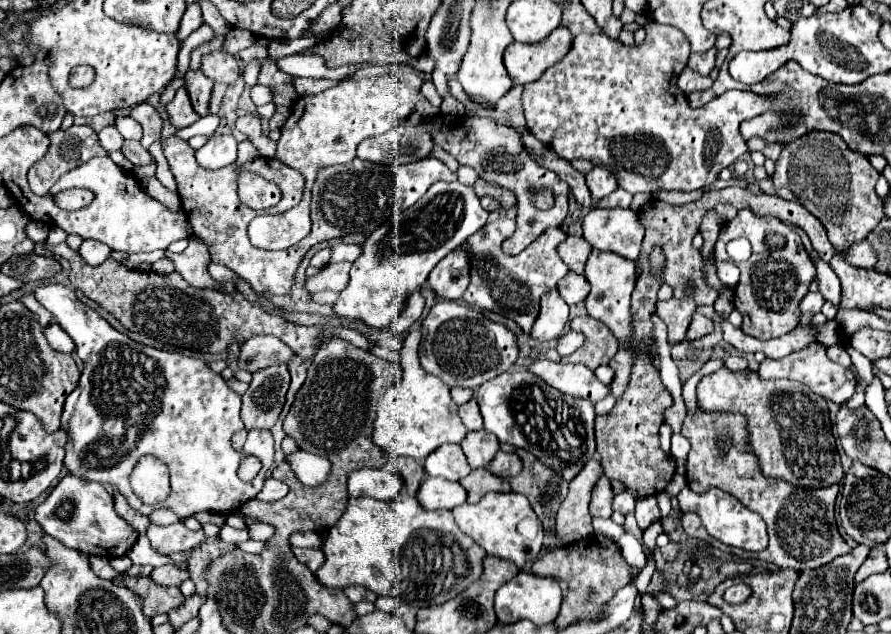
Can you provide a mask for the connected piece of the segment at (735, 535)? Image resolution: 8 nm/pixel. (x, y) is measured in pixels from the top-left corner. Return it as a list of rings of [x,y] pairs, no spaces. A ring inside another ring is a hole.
[[[685,487],[679,493],[677,501],[683,511],[697,511],[707,532],[725,545],[733,545],[752,552],[762,551],[768,545],[767,527],[761,516],[744,507],[733,495],[725,491],[711,489],[703,495],[695,495],[689,487]]]

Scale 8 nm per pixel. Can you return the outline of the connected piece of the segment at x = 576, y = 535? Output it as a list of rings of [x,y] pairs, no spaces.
[[[591,459],[571,481],[569,495],[561,503],[557,513],[557,525],[555,525],[557,545],[569,545],[593,533],[589,501],[591,501],[591,487],[595,487],[595,479],[599,479],[599,475],[601,475],[599,461]]]

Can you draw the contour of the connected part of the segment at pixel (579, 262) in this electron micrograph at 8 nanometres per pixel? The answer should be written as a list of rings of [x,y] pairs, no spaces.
[[[567,237],[559,245],[559,257],[575,273],[583,271],[583,263],[587,261],[589,253],[591,253],[591,245],[583,237]]]

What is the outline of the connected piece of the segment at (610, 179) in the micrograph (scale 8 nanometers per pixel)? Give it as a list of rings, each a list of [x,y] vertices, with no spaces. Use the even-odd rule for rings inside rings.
[[[593,167],[589,173],[585,173],[585,181],[587,187],[593,195],[593,201],[607,197],[611,191],[617,189],[617,179],[611,171],[607,171],[605,167]]]

